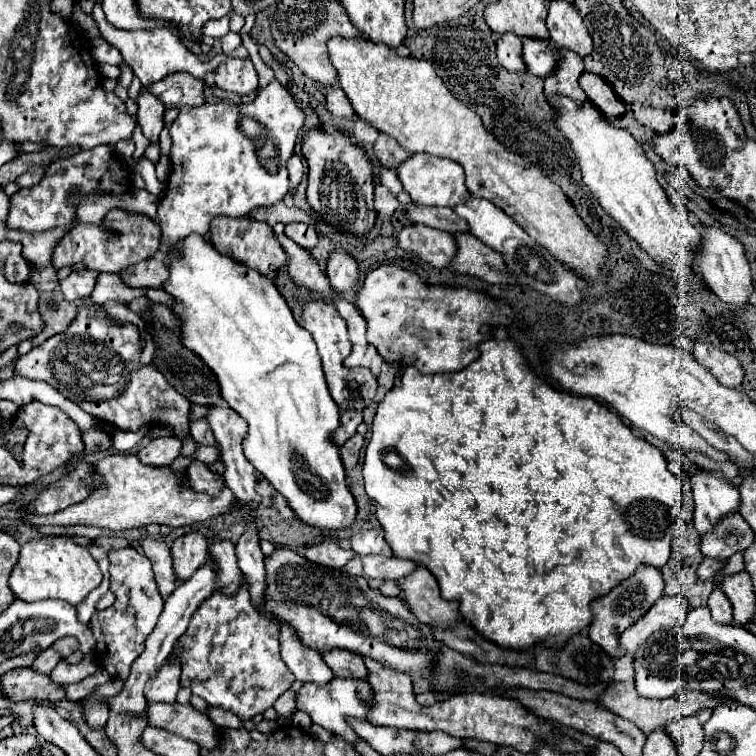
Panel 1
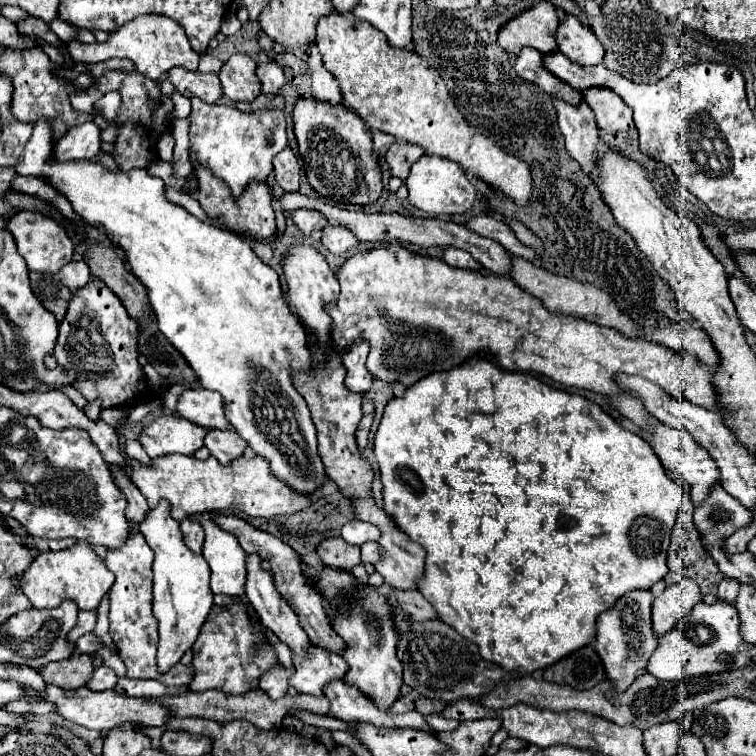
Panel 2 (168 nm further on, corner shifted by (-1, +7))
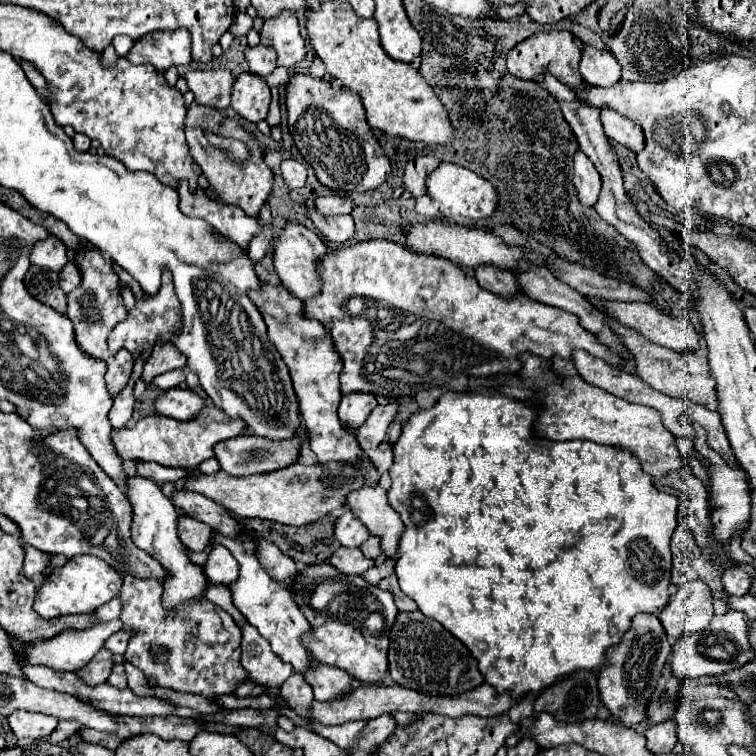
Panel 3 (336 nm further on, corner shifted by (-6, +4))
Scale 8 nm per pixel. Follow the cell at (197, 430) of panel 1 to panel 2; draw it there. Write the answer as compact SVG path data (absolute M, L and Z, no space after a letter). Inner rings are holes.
M207 429L205 435L205 447L211 451L211 455L215 455L223 465L231 463L235 457L243 455L245 451L245 441L241 441L241 437L237 437L237 433L233 429L229 431L219 431L219 429Z

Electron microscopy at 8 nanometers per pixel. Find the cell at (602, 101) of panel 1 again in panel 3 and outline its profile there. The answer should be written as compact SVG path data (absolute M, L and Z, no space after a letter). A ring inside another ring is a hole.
M602 108L602 124L604 124L604 134L608 136L608 140L622 144L636 154L644 148L642 128L634 124L632 120L626 120L618 112L612 112L610 108Z

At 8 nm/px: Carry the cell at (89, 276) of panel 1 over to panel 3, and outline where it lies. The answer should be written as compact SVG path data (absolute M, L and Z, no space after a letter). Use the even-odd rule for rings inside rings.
M72 260L60 270L60 284L62 284L62 290L66 294L80 286L80 272L78 272L78 266Z

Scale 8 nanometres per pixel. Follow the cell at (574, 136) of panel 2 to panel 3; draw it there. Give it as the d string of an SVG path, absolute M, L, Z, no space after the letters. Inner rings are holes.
M582 150L574 156L574 186L578 200L586 206L594 206L600 196L600 174Z

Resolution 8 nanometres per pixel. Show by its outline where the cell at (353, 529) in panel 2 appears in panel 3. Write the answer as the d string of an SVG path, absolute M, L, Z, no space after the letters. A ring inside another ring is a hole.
M348 508L334 522L334 538L342 546L348 546L348 548L360 546L368 536L370 536L368 528Z

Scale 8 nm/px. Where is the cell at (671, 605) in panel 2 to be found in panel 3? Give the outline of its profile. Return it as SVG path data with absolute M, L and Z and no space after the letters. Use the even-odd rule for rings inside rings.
M702 580L682 584L676 596L672 596L666 608L658 614L670 638L682 638L684 634L704 630L712 616L712 594Z

